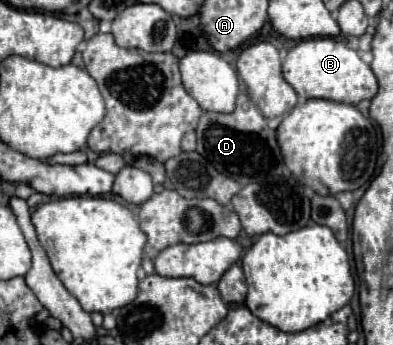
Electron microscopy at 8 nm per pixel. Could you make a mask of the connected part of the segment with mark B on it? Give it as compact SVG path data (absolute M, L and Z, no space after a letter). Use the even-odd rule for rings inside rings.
M309 38L289 50L283 62L283 76L303 98L331 98L335 102L359 104L377 94L377 78L373 70L359 58L357 50L349 48L341 38Z

